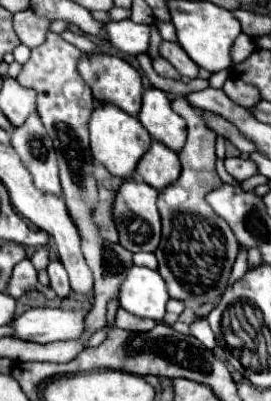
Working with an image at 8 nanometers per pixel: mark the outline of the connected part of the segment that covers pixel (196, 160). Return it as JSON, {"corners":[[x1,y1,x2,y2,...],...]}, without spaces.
{"corners":[[176,98,172,102,172,110,186,120,188,138,184,148,178,152,182,162,180,178,158,192,162,240,154,254,158,258,158,272,166,282,170,298,182,300,188,308,198,308,216,300,224,292,238,254,238,242,230,226,218,214,214,214,204,200,210,190,222,186,222,180,216,174,216,132,210,130,202,114,196,112,184,98]]}

